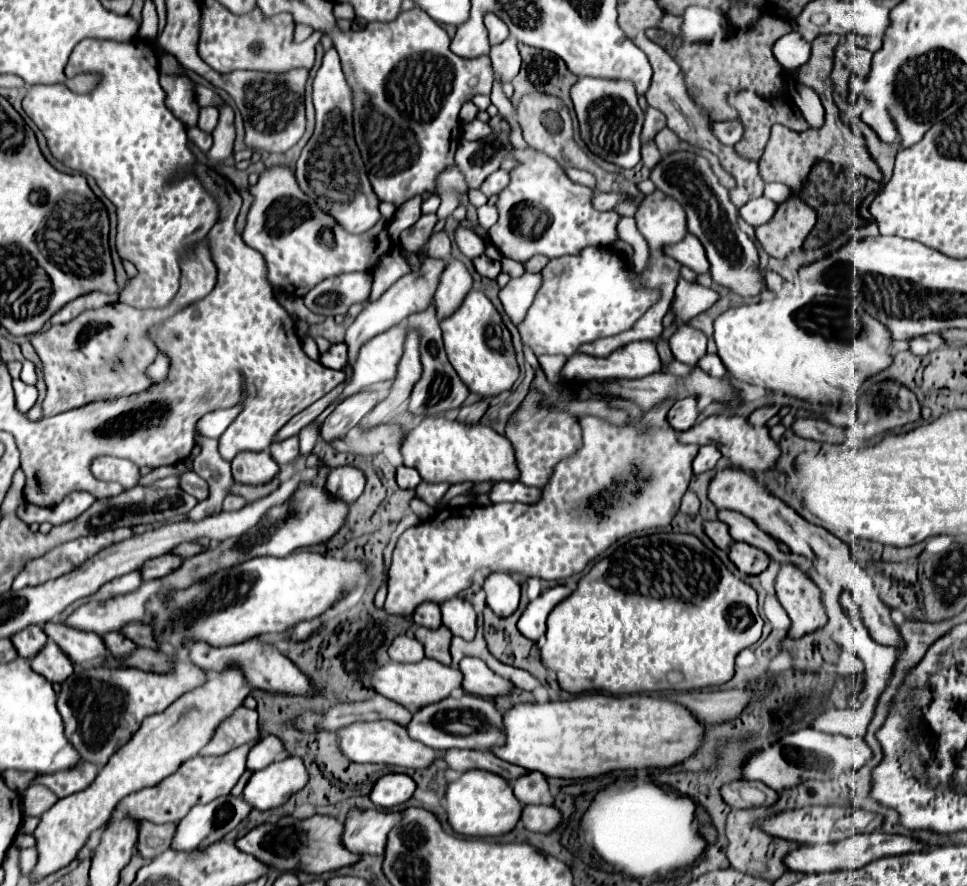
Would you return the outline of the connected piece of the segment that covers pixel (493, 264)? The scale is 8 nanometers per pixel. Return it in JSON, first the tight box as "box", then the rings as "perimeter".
{"box":[474,256,502,280],"perimeter":[[[480,256],[478,260],[474,260],[474,266],[484,278],[492,278],[492,280],[502,272],[502,264],[496,260],[490,260],[486,256]]]}

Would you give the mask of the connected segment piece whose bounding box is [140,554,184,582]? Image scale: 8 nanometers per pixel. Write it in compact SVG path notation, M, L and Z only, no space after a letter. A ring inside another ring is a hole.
M170 554L170 556L160 556L156 560L150 560L148 562L148 568L142 568L142 578L148 582L148 580L158 580L158 578L164 578L168 576L170 572L178 570L182 566L184 558L178 556L178 554Z

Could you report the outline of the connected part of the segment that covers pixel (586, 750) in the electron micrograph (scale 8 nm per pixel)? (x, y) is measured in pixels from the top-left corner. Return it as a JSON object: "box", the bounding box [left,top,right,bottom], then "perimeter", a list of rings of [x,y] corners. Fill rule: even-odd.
{"box":[490,694,702,778],"perimeter":[[[580,694],[578,698],[572,700],[554,700],[554,702],[544,702],[544,704],[530,704],[530,702],[520,702],[514,704],[512,708],[502,712],[502,734],[506,736],[506,744],[502,746],[494,746],[490,748],[498,758],[522,766],[526,770],[538,770],[542,772],[546,778],[554,776],[554,778],[594,778],[600,776],[604,772],[610,770],[628,770],[628,768],[668,768],[676,762],[682,762],[684,758],[688,758],[700,744],[700,734],[702,734],[702,724],[680,704],[668,702],[668,700],[660,700],[648,694],[634,694],[634,696],[610,696],[610,694]]]}

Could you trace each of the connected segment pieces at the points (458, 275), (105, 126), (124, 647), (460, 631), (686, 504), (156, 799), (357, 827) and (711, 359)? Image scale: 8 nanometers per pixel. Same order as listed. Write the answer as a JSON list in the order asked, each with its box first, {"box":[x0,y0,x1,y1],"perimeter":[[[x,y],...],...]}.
[{"box":[434,260,472,320],"perimeter":[[[450,260],[440,276],[440,284],[434,294],[434,304],[438,308],[440,320],[442,316],[450,316],[462,304],[470,288],[472,288],[472,276],[468,268],[460,260]]]},{"box":[22,40,220,308],"perimeter":[[[82,40],[72,56],[70,56],[70,62],[66,66],[66,78],[74,78],[78,74],[86,74],[86,72],[94,72],[100,76],[100,82],[94,90],[90,90],[88,94],[76,94],[72,92],[66,84],[54,84],[54,86],[30,86],[30,90],[26,97],[22,101],[22,107],[32,122],[40,128],[40,132],[46,136],[48,140],[48,148],[50,152],[54,154],[56,160],[60,160],[64,166],[72,168],[72,170],[78,170],[86,176],[92,176],[98,184],[98,188],[104,192],[104,196],[116,206],[116,212],[118,212],[118,236],[116,236],[116,246],[118,246],[118,254],[120,258],[124,260],[130,260],[136,268],[138,268],[138,276],[132,278],[128,282],[128,286],[122,290],[122,298],[120,302],[124,304],[130,304],[134,308],[162,308],[166,306],[174,294],[178,292],[178,280],[180,280],[180,268],[178,268],[178,256],[180,252],[186,250],[188,244],[194,242],[194,238],[204,238],[210,228],[218,222],[220,218],[220,206],[218,206],[218,200],[206,190],[206,186],[202,184],[202,180],[196,176],[194,172],[194,164],[196,164],[196,156],[192,154],[192,150],[188,148],[188,134],[186,134],[186,128],[184,124],[174,118],[174,114],[164,106],[164,96],[162,96],[162,88],[158,84],[158,60],[156,60],[156,54],[152,50],[146,50],[146,42],[144,40],[136,40],[136,42],[112,42],[112,40]]]},{"box":[104,632,136,660],"perimeter":[[[110,632],[108,636],[104,636],[104,642],[108,642],[108,652],[116,658],[116,660],[122,660],[126,658],[128,654],[132,654],[136,650],[136,644],[128,638],[124,638],[122,634],[118,632]]]},{"box":[440,596,476,640],"perimeter":[[[454,596],[442,602],[440,610],[442,610],[442,624],[448,626],[454,636],[472,640],[472,636],[476,634],[476,610],[468,600]]]},{"box":[680,490,700,514],"perimeter":[[[688,490],[688,492],[684,494],[684,498],[682,498],[682,506],[680,506],[680,510],[682,510],[684,514],[696,514],[698,508],[700,508],[700,500],[698,500],[698,496],[696,496],[692,490]]]},{"box":[118,748,250,824],"perimeter":[[[236,748],[228,752],[228,756],[206,756],[206,758],[196,756],[192,760],[186,760],[176,774],[164,778],[160,784],[134,792],[132,796],[126,796],[118,804],[118,812],[132,820],[148,820],[154,824],[164,824],[164,822],[178,824],[192,806],[210,804],[212,800],[230,794],[230,790],[236,786],[236,782],[246,770],[248,750],[250,748]]]},{"box":[344,810,402,856],"perimeter":[[[354,810],[344,824],[344,844],[356,854],[384,856],[388,832],[402,822],[402,816],[400,810]]]},{"box":[698,354,728,378],"perimeter":[[[706,354],[706,356],[698,362],[698,366],[700,366],[708,376],[712,376],[712,378],[724,378],[724,376],[728,374],[726,366],[722,364],[722,360],[720,360],[716,354]]]}]

